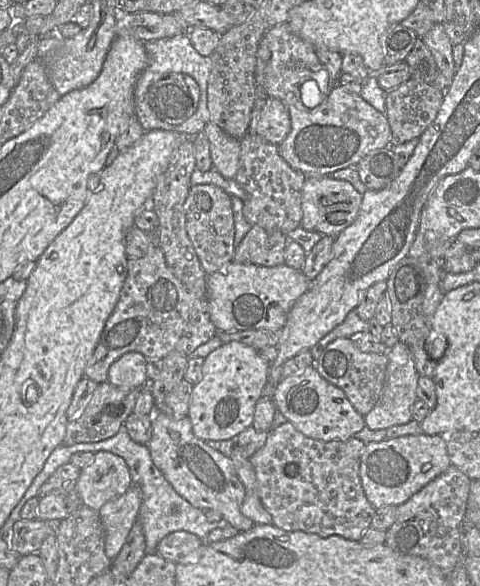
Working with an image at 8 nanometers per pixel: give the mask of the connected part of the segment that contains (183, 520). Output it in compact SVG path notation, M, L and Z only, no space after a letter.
M125 424L121 425L119 431L113 437L106 440L92 443L77 443L70 446L64 444L57 446L46 460L43 469L35 477L20 502L27 502L33 497L39 497L40 488L49 477L60 466L70 462L73 454L82 451L88 451L94 454L99 451L108 451L125 460L129 468L132 484L139 486L142 492L142 503L137 520L141 522L143 527L146 542L145 554L156 553L156 547L159 542L173 532L190 532L206 541L213 530L225 528L230 525L224 519L221 519L219 522L209 522L202 510L195 508L186 499L181 497L165 479L161 471L154 465L148 446L133 441L128 434Z

